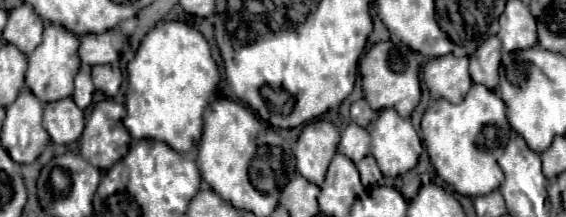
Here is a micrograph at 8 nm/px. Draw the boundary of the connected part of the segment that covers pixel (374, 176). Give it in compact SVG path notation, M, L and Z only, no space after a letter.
M366 155L360 163L358 163L358 171L362 177L362 184L365 188L371 188L377 183L382 183L383 173L380 173L376 159L372 155Z

